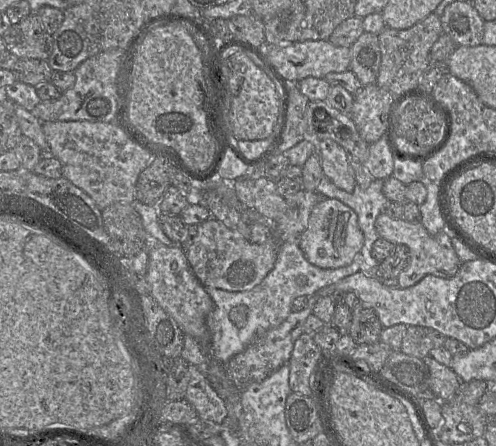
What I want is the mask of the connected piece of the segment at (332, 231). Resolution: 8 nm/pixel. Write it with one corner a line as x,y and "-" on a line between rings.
320,198
313,207
306,229
299,236
299,246
306,259
323,269
336,269
349,265
360,252
364,235
358,226
356,213
334,198

